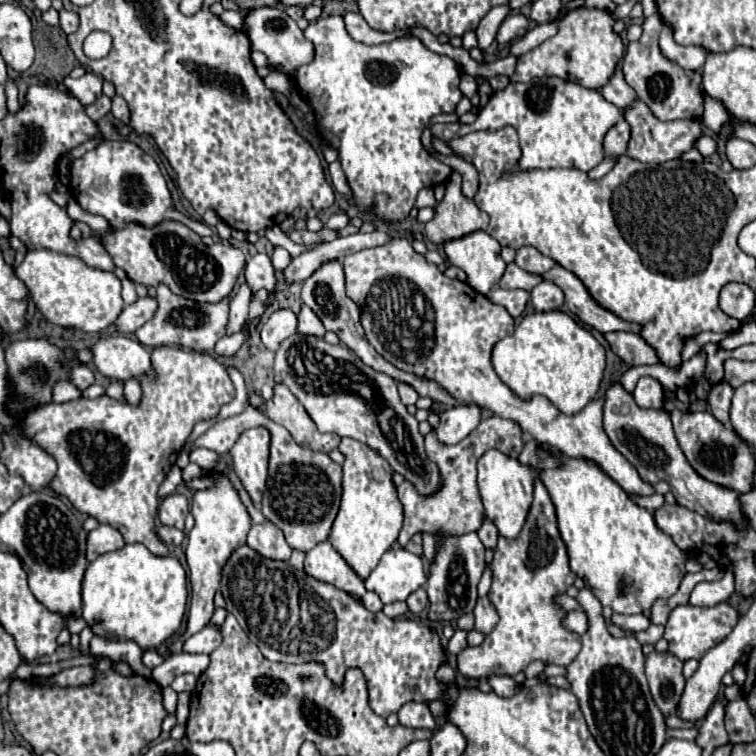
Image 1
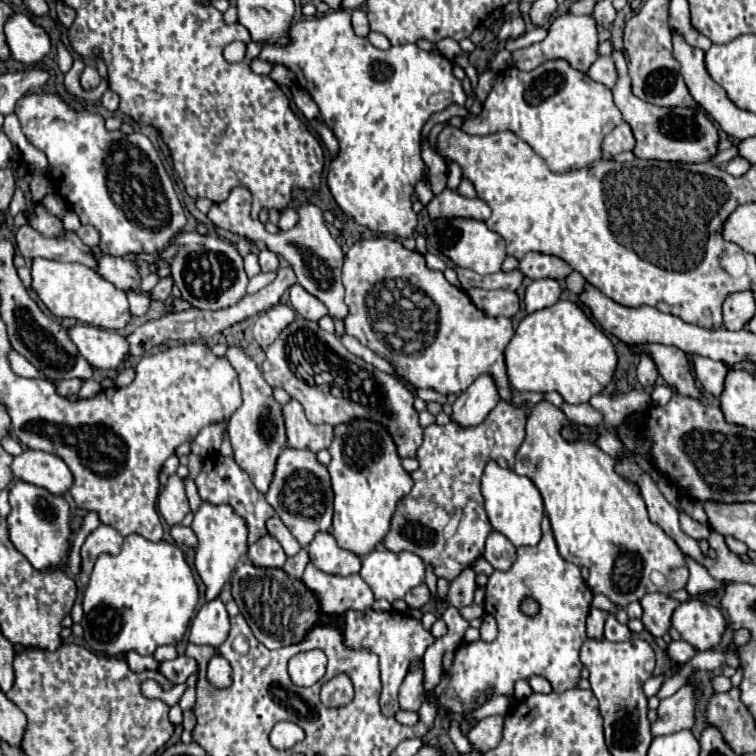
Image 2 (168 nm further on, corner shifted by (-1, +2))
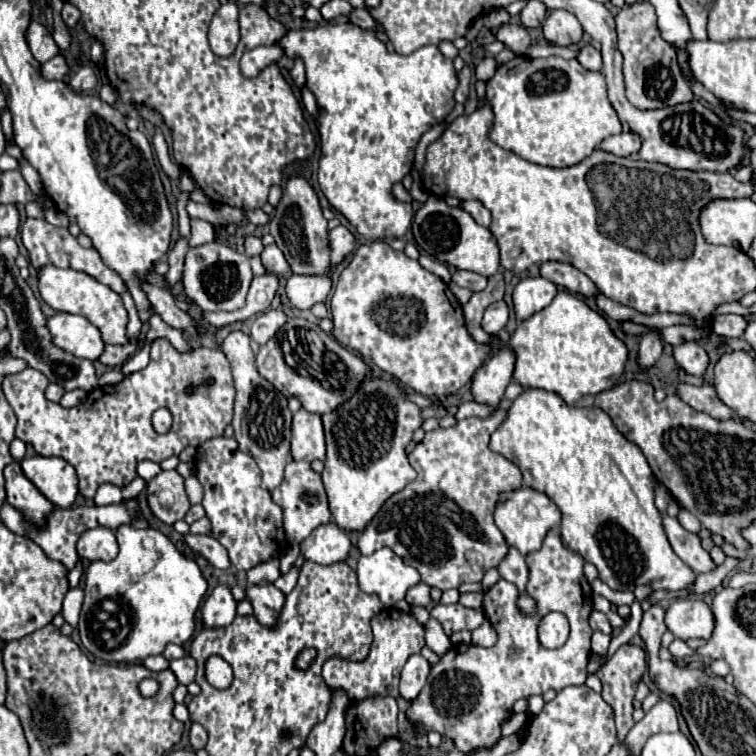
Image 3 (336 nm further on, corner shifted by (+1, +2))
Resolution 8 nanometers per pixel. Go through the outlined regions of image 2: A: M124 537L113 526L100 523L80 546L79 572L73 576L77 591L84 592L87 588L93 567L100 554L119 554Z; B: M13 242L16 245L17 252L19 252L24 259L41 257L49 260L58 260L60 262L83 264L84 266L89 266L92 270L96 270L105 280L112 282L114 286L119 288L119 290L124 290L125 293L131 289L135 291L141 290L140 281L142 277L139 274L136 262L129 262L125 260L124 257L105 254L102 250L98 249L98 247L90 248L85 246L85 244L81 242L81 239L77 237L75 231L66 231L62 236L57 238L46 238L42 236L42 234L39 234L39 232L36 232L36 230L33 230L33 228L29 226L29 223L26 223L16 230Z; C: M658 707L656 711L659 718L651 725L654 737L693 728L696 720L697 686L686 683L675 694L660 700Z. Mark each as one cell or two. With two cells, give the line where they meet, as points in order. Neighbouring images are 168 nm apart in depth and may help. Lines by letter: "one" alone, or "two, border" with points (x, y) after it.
A: one
B: two, border (90, 248), (88, 253), (96, 261), (96, 271)
C: one

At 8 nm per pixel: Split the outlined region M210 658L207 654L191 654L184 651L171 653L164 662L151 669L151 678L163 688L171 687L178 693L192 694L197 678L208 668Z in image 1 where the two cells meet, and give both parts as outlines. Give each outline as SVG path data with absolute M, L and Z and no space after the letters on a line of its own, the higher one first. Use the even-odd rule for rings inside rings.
M184 651L171 653L165 657L164 662L154 669L151 669L151 678L163 688L170 687L177 676L182 674L200 674L208 668L210 658L207 654L191 654Z
M182 674L177 676L174 683L170 685L170 687L178 693L180 692L188 692L192 694L194 692L194 688L196 688L197 676L194 674Z

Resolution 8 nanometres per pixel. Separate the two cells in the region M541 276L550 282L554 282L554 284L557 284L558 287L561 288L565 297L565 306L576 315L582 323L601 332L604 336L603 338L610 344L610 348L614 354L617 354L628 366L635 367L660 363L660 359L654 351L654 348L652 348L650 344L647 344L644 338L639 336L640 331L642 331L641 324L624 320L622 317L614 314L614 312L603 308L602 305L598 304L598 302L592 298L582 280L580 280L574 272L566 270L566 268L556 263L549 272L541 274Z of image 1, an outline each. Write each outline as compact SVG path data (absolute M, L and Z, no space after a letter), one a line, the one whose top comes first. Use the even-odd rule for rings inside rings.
M556 263L556 265L541 274L544 279L557 284L561 288L565 297L565 306L591 328L595 328L601 334L609 332L633 332L639 334L642 331L641 324L629 322L622 317L610 312L592 298L584 283L574 272L566 270Z
M609 332L603 337L614 354L628 366L656 365L660 363L654 348L644 338L633 332Z

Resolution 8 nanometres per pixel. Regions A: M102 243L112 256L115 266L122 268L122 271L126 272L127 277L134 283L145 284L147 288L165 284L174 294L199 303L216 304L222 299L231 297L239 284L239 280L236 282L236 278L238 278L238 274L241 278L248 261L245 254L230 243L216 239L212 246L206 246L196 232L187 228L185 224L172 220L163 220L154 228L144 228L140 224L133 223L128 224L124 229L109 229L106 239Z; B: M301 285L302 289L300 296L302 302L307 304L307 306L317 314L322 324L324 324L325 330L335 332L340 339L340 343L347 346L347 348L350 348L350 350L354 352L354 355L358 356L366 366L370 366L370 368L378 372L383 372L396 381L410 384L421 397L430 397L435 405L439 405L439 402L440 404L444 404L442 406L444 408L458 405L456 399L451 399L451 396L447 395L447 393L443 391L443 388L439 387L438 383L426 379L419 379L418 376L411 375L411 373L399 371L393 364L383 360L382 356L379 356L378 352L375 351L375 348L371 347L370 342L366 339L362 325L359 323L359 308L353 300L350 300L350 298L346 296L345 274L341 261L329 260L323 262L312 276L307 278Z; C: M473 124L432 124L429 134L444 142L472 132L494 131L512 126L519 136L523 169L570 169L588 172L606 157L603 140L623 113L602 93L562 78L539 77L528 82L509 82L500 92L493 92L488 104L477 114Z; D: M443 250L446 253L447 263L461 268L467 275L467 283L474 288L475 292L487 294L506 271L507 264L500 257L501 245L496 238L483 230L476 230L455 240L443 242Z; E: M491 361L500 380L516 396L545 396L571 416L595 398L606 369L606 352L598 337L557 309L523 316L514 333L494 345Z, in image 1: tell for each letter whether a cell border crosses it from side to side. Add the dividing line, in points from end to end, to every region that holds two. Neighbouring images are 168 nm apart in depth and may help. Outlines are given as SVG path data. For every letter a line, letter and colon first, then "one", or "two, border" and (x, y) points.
A: one
B: one
C: one
D: one
E: one

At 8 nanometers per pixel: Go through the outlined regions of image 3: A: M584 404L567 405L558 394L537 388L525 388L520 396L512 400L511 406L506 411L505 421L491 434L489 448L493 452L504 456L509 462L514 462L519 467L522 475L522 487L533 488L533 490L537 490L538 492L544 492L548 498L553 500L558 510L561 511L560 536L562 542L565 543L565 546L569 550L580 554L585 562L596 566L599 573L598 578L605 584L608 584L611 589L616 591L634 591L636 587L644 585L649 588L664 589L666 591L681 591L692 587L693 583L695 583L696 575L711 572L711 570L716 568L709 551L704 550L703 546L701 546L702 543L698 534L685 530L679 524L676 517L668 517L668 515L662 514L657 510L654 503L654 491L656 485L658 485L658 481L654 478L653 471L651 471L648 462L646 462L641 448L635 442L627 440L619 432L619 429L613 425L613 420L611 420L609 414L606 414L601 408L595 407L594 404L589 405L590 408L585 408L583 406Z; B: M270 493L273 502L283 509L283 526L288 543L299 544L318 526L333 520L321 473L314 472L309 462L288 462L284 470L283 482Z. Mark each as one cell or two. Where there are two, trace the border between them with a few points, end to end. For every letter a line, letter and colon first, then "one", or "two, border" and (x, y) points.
A: two, border (663, 514), (662, 526), (672, 550), (696, 574)
B: one

